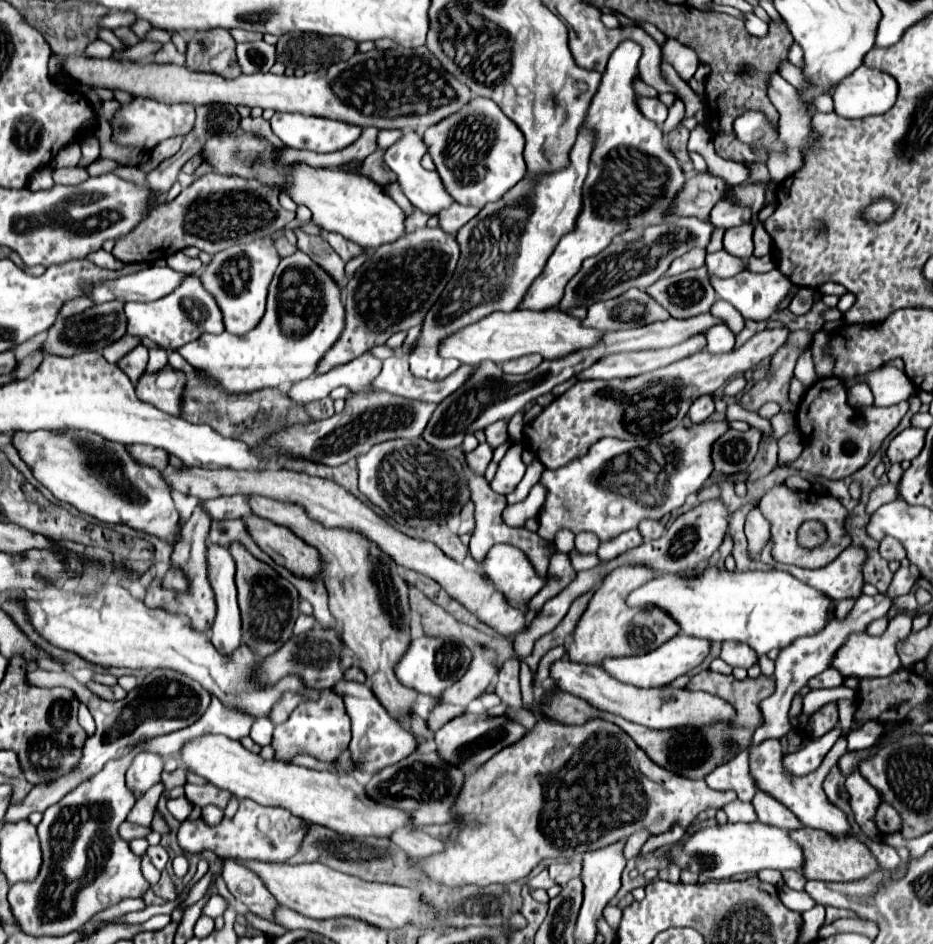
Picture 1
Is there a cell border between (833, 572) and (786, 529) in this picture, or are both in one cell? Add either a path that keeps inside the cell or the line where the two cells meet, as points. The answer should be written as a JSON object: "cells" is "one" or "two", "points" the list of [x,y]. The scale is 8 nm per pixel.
{"cells":"two","points":[[769,541],[772,542],[772,557],[778,563],[795,565],[804,569],[820,569],[820,567],[825,567],[851,546]]}

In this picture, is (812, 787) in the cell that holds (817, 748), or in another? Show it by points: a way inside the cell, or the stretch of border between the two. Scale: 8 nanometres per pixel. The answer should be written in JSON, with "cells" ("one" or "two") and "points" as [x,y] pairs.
{"cells":"two","points":[[787,774],[791,778],[807,778],[808,775],[815,774],[818,767],[822,764],[824,757],[841,737]]}

